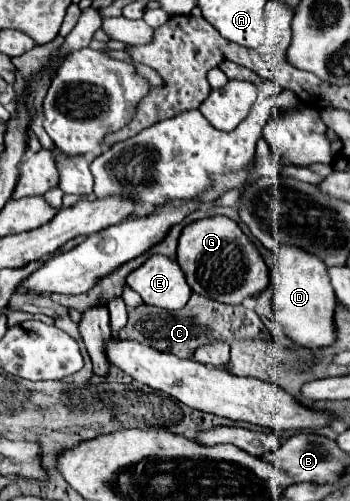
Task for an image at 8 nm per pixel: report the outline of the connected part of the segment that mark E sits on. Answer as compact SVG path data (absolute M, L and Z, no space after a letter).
M152 256L144 266L128 276L128 286L138 292L144 304L164 310L180 310L186 306L192 288L176 260L166 256Z

